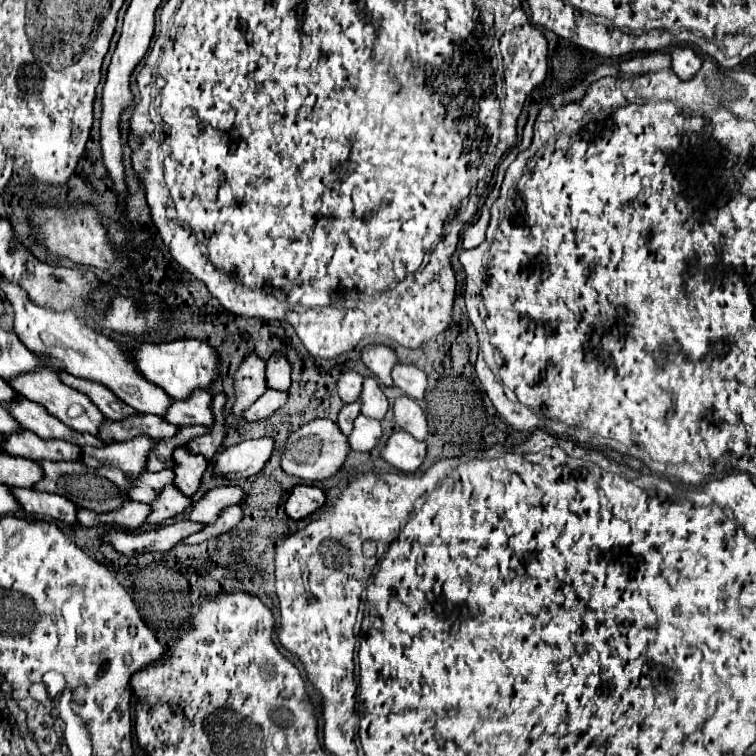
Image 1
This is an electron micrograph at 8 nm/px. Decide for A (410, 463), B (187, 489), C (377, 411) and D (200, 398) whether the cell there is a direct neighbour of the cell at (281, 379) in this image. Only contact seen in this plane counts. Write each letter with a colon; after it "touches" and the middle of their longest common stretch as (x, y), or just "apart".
A: apart
B: apart
C: apart
D: apart

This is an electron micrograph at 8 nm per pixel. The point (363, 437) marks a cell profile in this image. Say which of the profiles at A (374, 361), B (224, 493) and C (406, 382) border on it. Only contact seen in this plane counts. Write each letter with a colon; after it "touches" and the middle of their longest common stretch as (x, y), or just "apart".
A: apart
B: apart
C: apart

